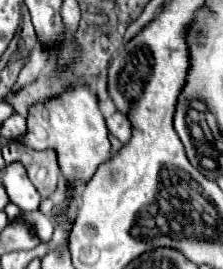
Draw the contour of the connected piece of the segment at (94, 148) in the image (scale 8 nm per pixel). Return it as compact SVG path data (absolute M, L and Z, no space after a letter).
M75 88L61 98L31 106L27 134L19 140L35 150L55 150L67 190L83 190L93 172L111 158L111 142L105 120L101 116L97 98L89 88Z

